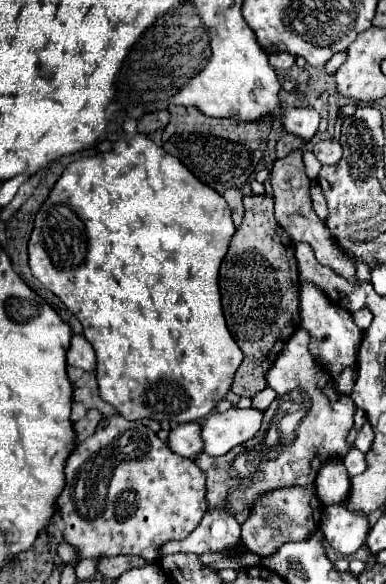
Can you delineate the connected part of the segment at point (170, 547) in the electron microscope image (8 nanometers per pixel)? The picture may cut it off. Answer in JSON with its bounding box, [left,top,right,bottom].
[163,510,241,554]

